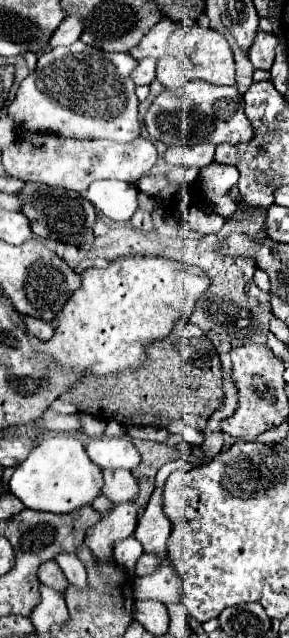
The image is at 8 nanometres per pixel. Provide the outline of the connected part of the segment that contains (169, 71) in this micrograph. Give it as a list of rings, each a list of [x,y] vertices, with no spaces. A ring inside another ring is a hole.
[[[175,23],[175,30],[169,36],[169,48],[157,60],[157,80],[169,88],[177,90],[189,80],[205,80],[211,84],[219,86],[233,86],[235,84],[235,60],[233,52],[229,48],[227,38],[221,32],[215,32],[211,28],[193,24],[193,26],[184,26],[182,23]],[[159,61],[159,62],[158,62]]]

